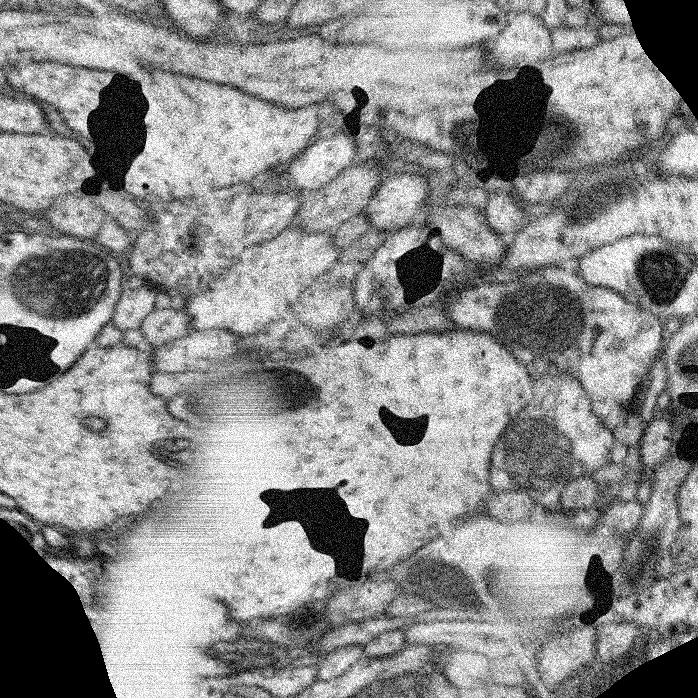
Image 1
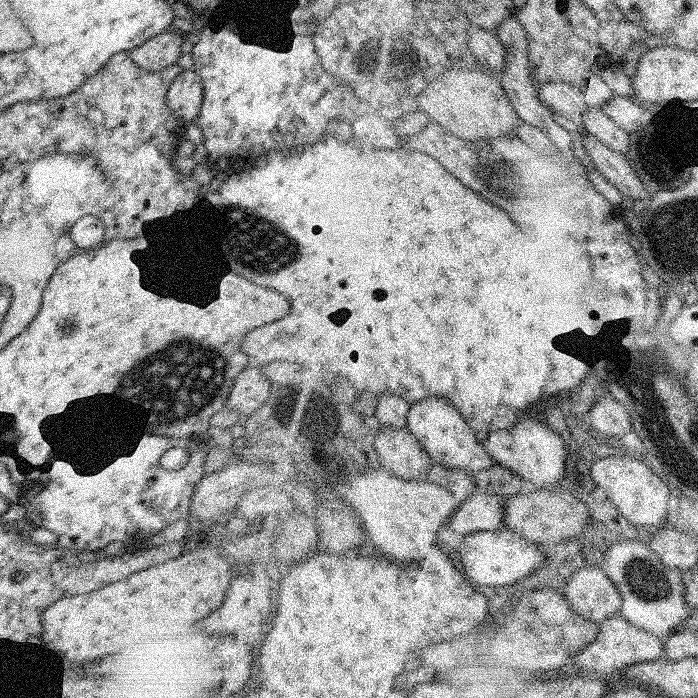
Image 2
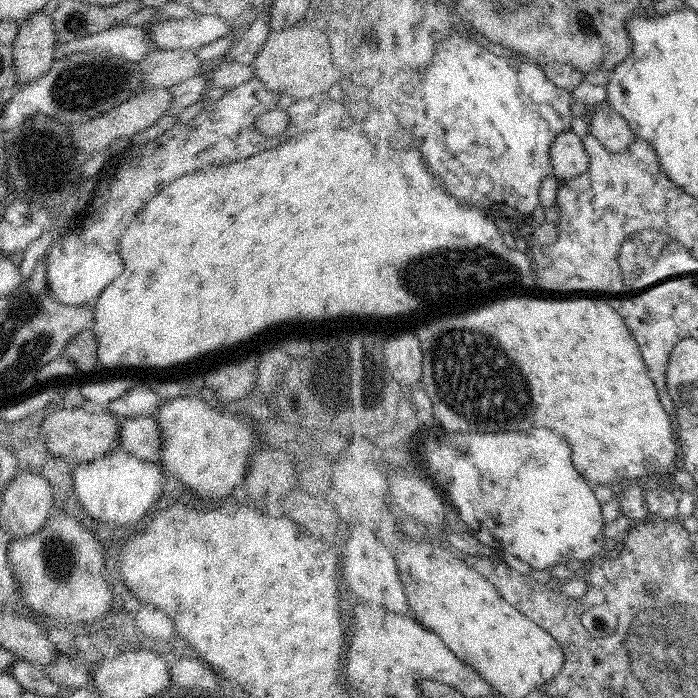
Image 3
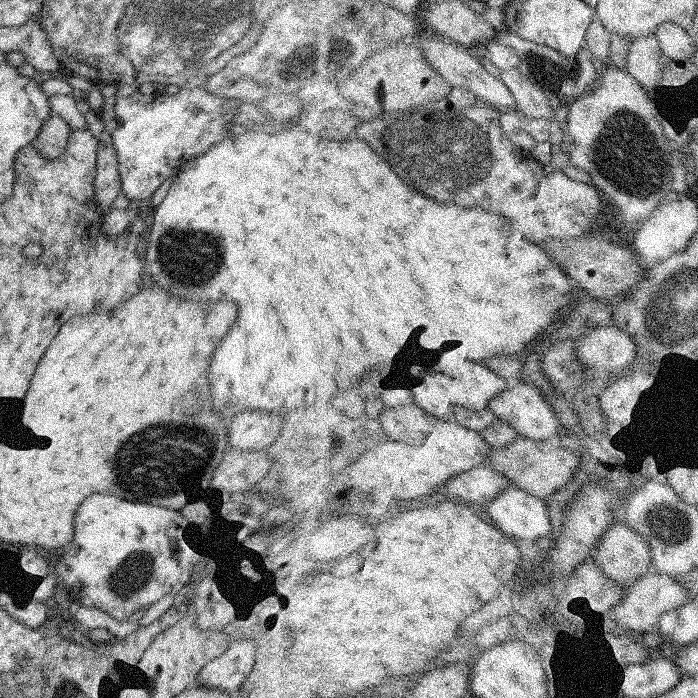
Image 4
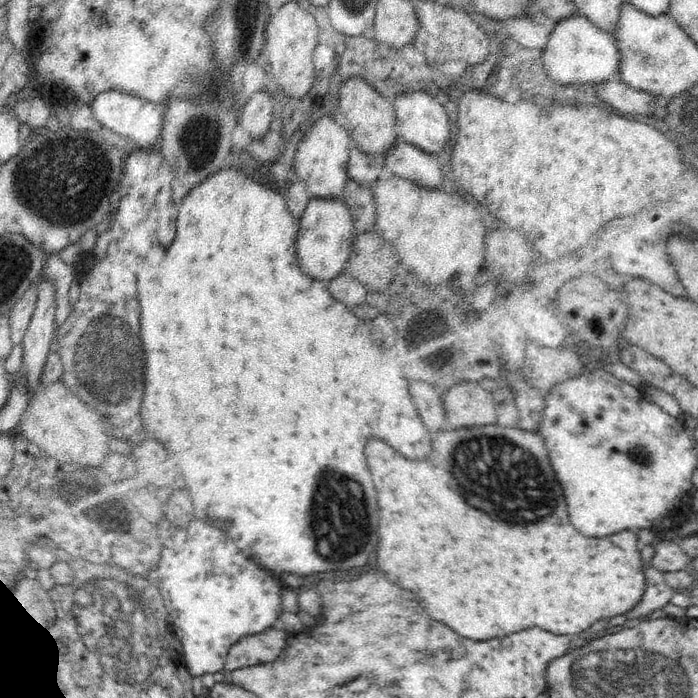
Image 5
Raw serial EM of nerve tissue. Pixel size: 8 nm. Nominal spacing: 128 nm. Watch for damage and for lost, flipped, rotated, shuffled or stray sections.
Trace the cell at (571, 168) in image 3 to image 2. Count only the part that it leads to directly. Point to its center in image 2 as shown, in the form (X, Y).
(186, 96)

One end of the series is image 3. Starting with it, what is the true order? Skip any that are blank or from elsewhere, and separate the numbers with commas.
3, 2, 5, 4, 1

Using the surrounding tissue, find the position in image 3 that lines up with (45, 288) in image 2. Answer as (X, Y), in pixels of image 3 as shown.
(650, 344)

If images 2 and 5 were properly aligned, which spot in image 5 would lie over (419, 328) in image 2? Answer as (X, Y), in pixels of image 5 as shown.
(268, 315)

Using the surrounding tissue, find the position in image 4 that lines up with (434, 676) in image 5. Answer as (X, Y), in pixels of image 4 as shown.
(37, 289)

